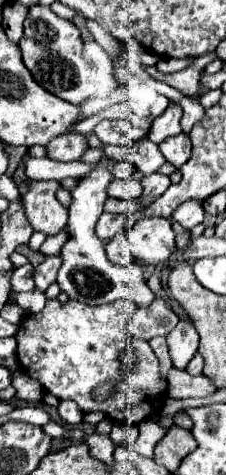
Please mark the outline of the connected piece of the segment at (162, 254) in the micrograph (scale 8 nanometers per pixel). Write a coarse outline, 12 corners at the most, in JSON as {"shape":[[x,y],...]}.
{"shape":[[140,218],[126,236],[136,258],[164,264],[176,248],[172,222]]}

